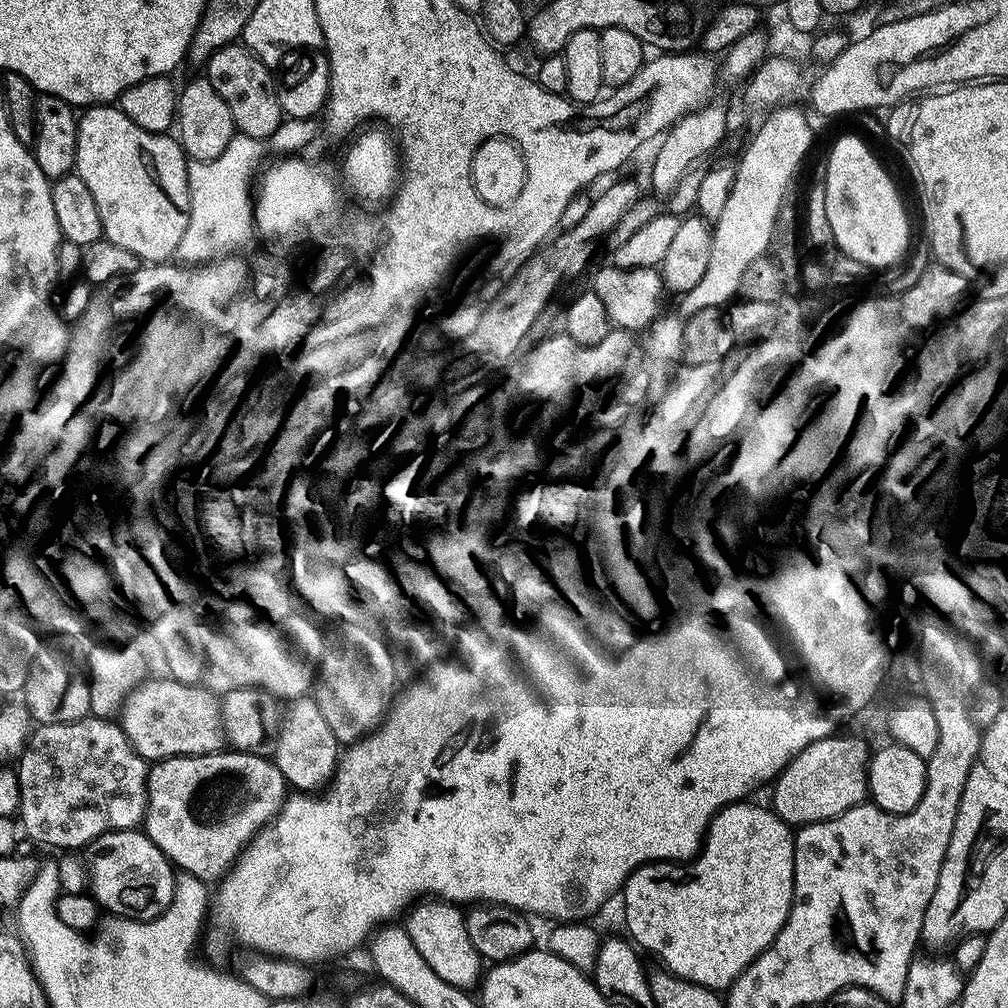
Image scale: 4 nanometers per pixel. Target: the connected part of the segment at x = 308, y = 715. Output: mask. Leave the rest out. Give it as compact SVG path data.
M297 698L287 705L280 733L276 736L274 763L289 785L297 793L312 794L323 789L336 772L336 761L340 758L341 745L334 738L334 730L326 726L322 710L318 710L315 699Z

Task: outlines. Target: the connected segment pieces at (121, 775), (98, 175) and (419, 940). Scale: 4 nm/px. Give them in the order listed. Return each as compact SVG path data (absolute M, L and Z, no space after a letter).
M89 714L69 724L58 722L33 727L18 763L21 792L18 824L23 835L36 846L49 844L52 848L64 848L60 850L80 850L102 833L136 828L143 823L148 804L149 765L130 746L119 723L111 719Z
M92 106L85 112L76 125L74 172L94 194L103 239L130 250L141 262L171 261L182 234L186 234L190 214L190 161L179 139L134 126L116 106Z
M428 898L417 903L407 916L406 927L410 938L418 954L426 958L430 970L434 970L434 974L450 986L475 989L482 979L482 961L478 950L474 950L474 942L470 942L470 934L466 934L465 913L455 904Z

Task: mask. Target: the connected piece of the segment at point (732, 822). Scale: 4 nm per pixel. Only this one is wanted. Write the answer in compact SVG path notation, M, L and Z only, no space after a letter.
M752 802L725 804L716 813L704 833L702 851L691 862L644 864L633 870L622 889L624 924L631 943L645 953L653 952L678 979L708 989L731 988L742 970L772 945L792 908L796 845L793 829L771 807L748 803Z

